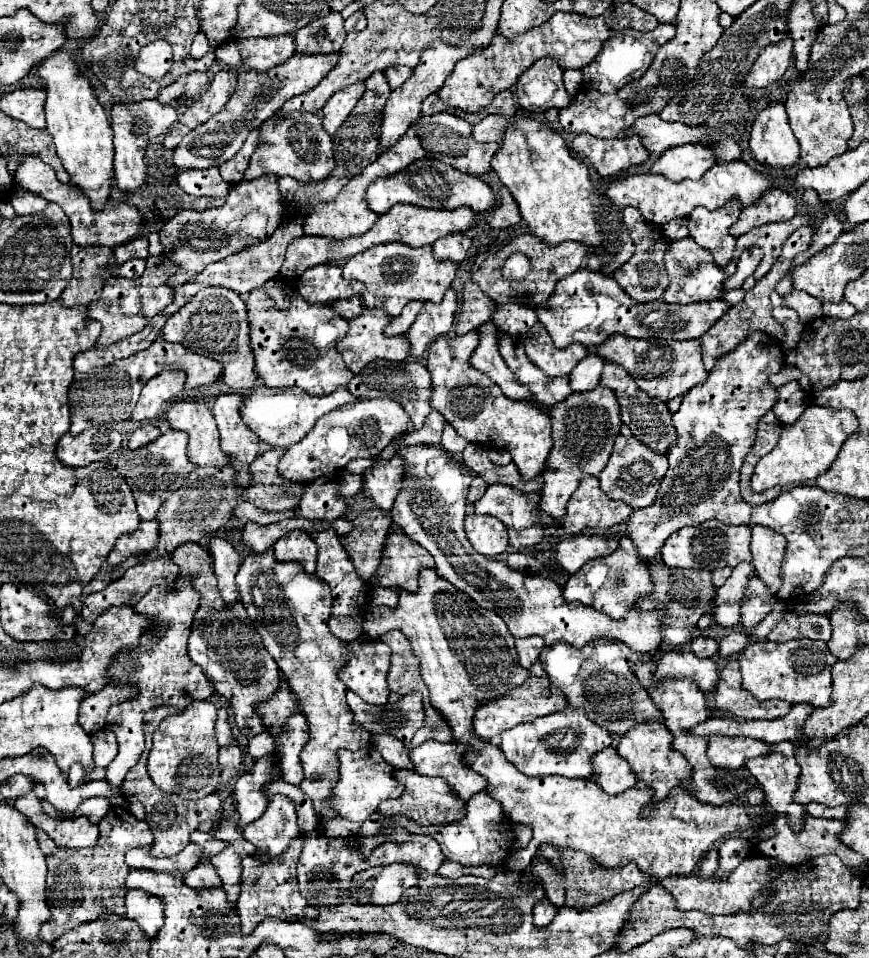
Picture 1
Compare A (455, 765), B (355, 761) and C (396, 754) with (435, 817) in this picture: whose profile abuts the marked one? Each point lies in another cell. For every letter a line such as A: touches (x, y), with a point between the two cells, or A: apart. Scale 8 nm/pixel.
A: touches (444, 781)
B: touches (400, 783)
C: touches (403, 769)

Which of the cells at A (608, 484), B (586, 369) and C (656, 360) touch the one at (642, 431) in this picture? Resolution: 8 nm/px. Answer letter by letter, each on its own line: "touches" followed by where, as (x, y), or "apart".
A: touches (645, 445)
B: touches (601, 373)
C: touches (636, 382)

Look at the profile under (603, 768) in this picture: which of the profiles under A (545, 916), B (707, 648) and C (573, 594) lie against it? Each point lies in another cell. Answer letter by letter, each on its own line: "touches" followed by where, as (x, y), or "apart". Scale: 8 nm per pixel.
A: apart
B: apart
C: apart

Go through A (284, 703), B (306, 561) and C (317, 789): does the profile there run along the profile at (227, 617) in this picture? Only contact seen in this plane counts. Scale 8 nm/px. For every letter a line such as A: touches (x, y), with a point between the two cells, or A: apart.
A: touches (267, 701)
B: apart
C: touches (261, 638)

